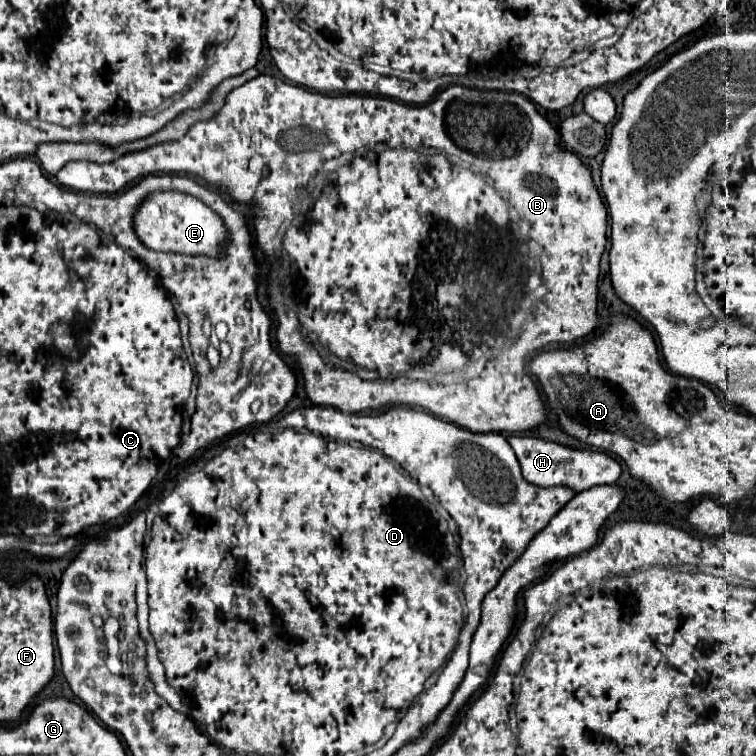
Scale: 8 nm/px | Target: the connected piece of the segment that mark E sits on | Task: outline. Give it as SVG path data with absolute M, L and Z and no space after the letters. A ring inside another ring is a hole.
M158 192L148 196L148 200L136 212L134 230L144 246L152 250L180 254L218 256L222 252L220 244L226 240L226 228L220 216L206 208L200 200L180 192Z

